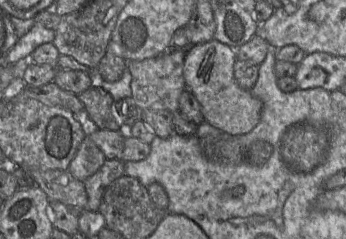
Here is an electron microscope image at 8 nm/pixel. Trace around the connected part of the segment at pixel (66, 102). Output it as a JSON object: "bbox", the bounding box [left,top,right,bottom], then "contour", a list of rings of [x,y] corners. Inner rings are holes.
{"bbox":[16,82,89,125],"contour":[[[55,82],[39,87],[28,87],[25,84],[19,84],[16,88],[22,89],[20,95],[27,95],[46,105],[58,106],[71,111],[83,125],[86,125],[89,120],[78,95],[62,90]]]}

